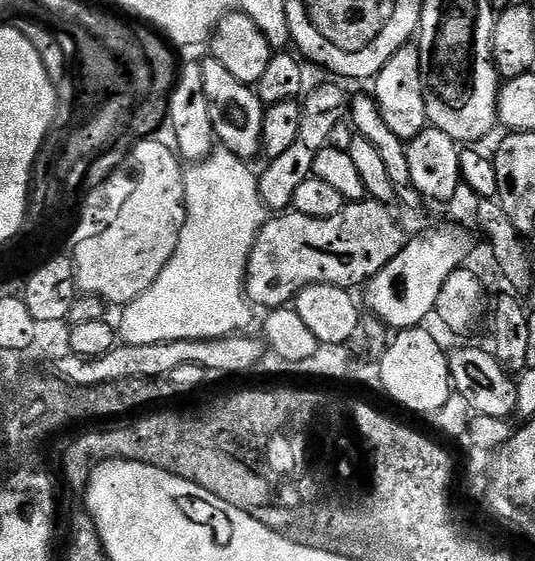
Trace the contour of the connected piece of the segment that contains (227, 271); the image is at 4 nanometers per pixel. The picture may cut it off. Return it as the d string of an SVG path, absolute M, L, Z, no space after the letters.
M216 149L211 152L208 159L202 159L199 163L191 163L186 168L183 180L185 181L185 201L187 202L187 216L185 217L185 225L181 229L181 237L177 249L173 253L173 257L169 257L169 261L165 265L165 269L161 269L161 273L157 277L157 281L153 281L153 285L149 289L145 289L145 293L141 293L141 297L137 297L131 303L126 304L122 308L123 320L117 323L117 331L121 336L122 342L129 345L153 345L154 343L164 343L165 341L193 341L194 339L224 339L226 335L237 335L248 330L247 327L251 323L251 311L253 312L253 304L247 298L247 262L251 256L251 251L255 248L255 242L259 236L259 230L263 228L263 224L269 218L267 206L261 201L261 193L259 192L259 175L251 172L246 162L241 160L226 149Z

